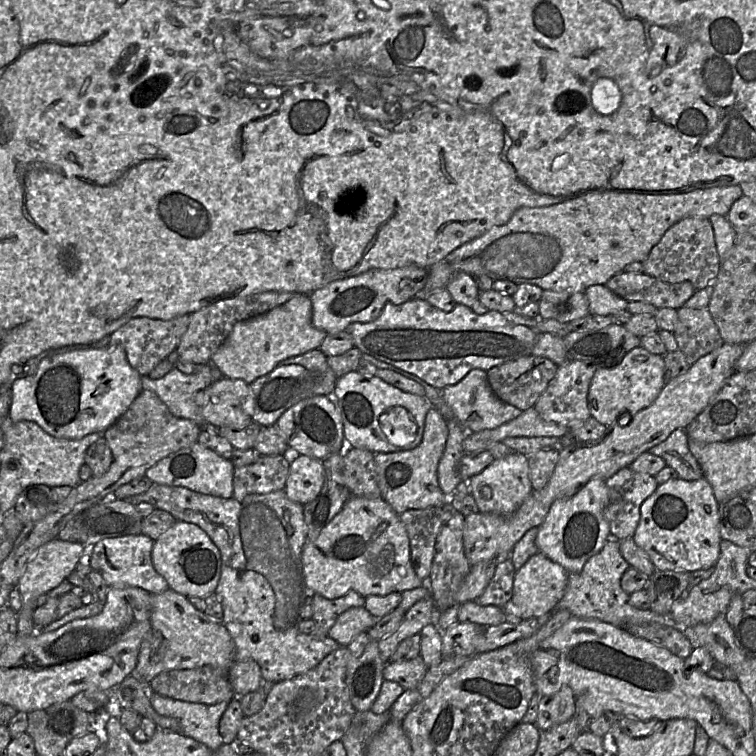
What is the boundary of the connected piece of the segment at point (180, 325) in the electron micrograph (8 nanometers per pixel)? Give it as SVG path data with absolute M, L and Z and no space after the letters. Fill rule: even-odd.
M189 315L175 317L171 320L161 320L147 317L138 317L129 320L116 331L102 339L101 343L91 344L106 346L109 344L121 345L130 365L141 376L148 375L157 364L166 359L169 354L176 350L179 342L189 325Z

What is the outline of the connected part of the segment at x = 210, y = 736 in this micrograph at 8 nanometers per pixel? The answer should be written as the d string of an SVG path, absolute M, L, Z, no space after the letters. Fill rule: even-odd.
M152 690L149 692L149 700L158 714L179 721L180 733L202 743L213 752L224 744L219 723L229 702L213 705L192 703L165 697Z

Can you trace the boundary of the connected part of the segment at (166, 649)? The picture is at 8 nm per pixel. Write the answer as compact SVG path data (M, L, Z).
M169 588L152 595L150 630L141 643L137 665L131 677L148 684L155 676L168 670L205 665L229 670L236 662L235 654L236 646L226 627L194 607L187 596Z

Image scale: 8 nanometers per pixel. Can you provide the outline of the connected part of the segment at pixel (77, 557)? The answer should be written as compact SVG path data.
M53 539L40 546L25 565L22 576L15 586L23 600L23 607L18 613L18 631L22 635L35 634L38 627L33 622L31 600L47 594L50 590L61 584L74 571L81 560L85 560L87 547L81 542L70 542Z

